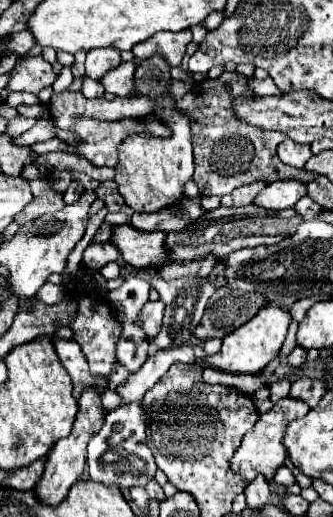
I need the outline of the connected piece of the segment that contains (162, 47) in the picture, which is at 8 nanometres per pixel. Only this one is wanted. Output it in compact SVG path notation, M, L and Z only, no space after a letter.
M191 29L187 31L167 31L167 33L159 33L159 35L153 35L151 39L139 43L133 47L133 53L135 53L135 61L143 61L155 53L161 53L167 57L169 65L177 67L181 65L181 59L185 55L185 47L189 45L191 41Z

